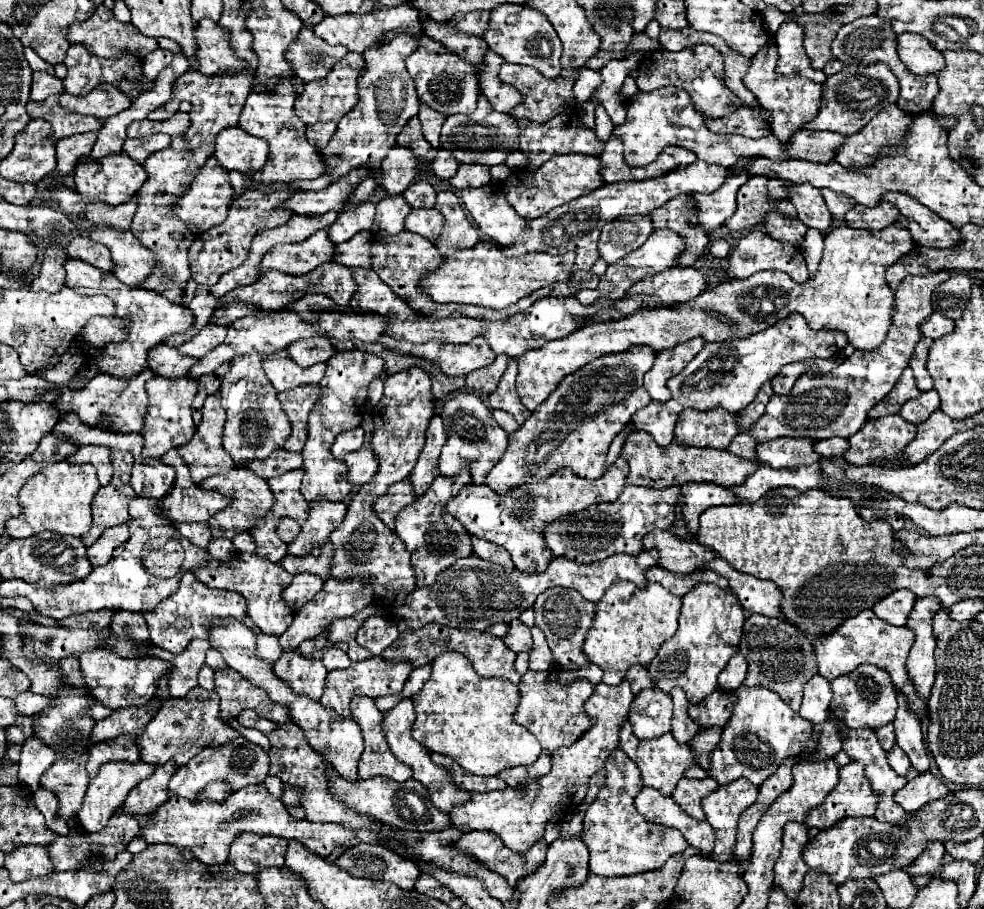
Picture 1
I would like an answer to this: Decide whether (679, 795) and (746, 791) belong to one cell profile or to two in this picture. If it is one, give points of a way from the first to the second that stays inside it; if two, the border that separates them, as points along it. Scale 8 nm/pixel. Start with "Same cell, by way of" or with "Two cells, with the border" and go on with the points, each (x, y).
Two cells, with the border (705, 821), (706, 815), (704, 814), (701, 801), (710, 792), (717, 790), (719, 785)

